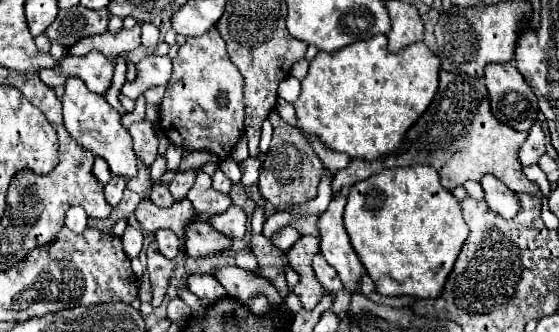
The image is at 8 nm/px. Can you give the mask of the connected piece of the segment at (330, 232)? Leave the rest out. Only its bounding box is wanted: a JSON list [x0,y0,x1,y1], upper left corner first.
[318,196,366,292]

